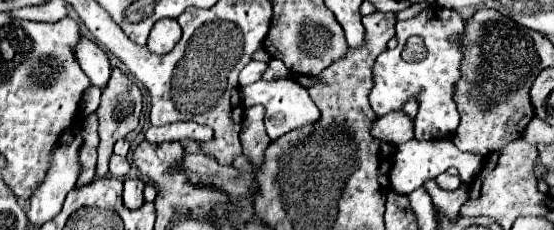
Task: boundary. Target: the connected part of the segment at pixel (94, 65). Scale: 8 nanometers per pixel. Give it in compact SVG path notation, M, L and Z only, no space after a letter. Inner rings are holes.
M81 37L81 41L77 43L77 49L75 49L75 55L79 59L81 69L91 79L91 85L95 85L99 89L107 87L107 81L111 75L111 65L109 65L105 51L99 45L95 45L93 41L89 41L87 37Z

